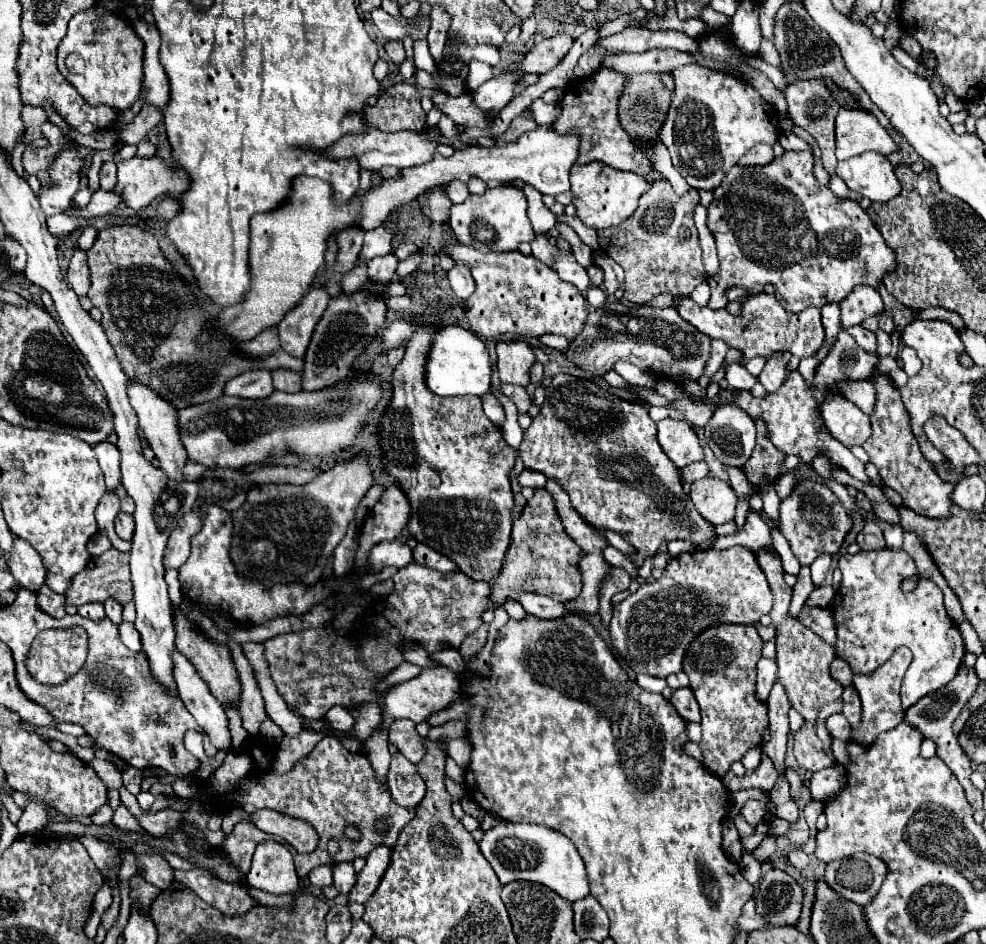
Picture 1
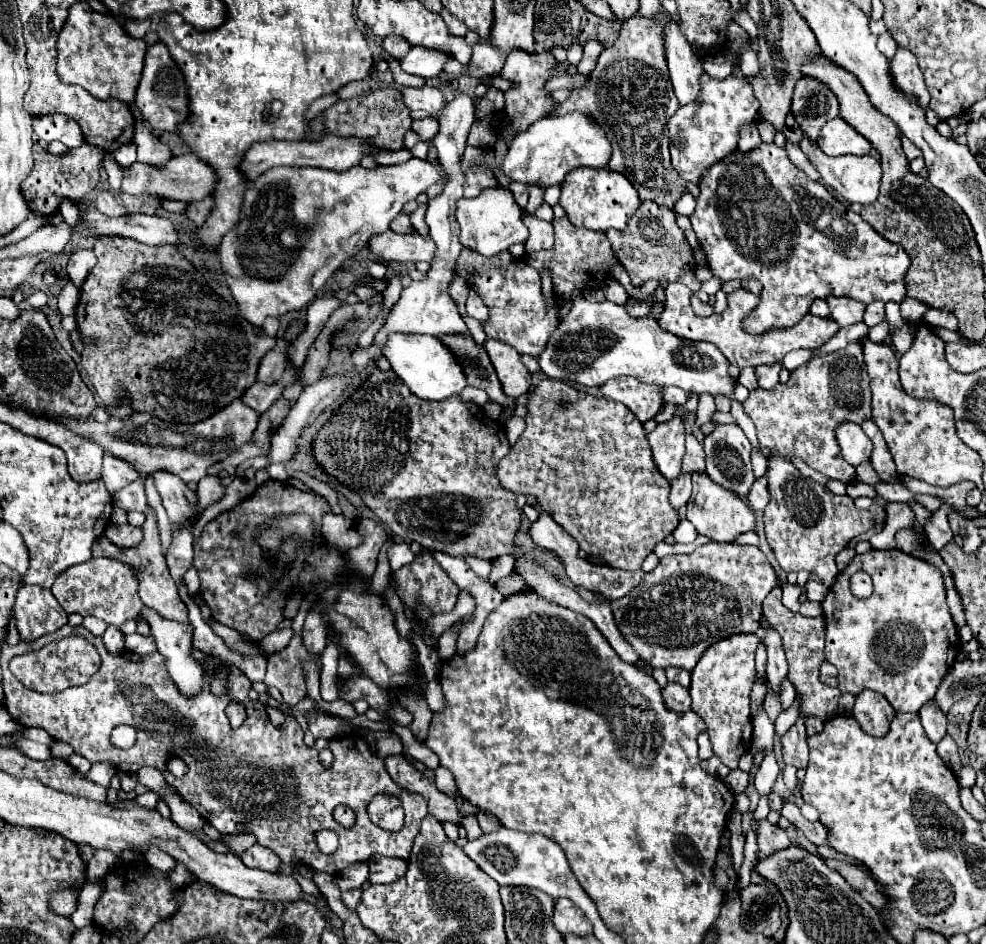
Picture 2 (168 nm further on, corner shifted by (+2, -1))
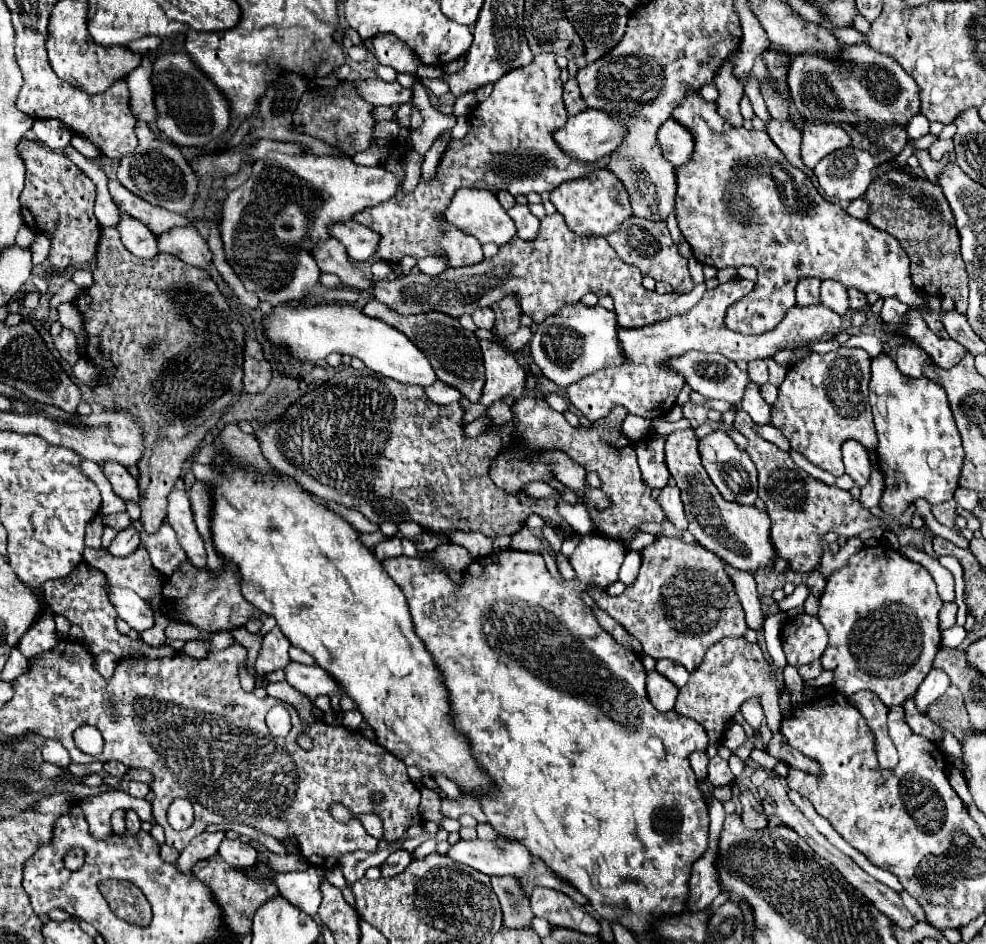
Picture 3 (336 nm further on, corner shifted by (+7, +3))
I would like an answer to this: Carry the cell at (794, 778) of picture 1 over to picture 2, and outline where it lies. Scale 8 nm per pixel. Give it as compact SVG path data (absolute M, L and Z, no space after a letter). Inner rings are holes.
M796 698L793 705L782 711L774 725L776 736L780 739L791 726L793 726L800 716L800 699Z

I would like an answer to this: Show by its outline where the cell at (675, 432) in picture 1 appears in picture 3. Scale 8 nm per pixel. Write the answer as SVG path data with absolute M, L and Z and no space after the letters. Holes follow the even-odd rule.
M650 434L648 438L636 442L636 454L642 478L652 488L664 488L670 478L664 462L664 442L666 436L660 434Z

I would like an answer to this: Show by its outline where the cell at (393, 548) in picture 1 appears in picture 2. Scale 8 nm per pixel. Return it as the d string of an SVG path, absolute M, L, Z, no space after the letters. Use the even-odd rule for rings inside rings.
M405 542L393 544L393 546L389 548L389 564L391 564L391 570L393 570L393 572L399 570L401 566L413 562L413 558L415 558L415 556L413 556L409 544L405 544Z

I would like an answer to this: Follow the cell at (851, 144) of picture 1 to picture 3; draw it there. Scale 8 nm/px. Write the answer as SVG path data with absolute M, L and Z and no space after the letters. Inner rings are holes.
M808 124L802 134L802 160L814 168L826 154L850 146L848 132L838 124Z

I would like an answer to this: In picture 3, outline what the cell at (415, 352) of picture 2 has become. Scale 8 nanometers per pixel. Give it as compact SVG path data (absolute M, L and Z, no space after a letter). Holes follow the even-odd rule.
M318 304L314 308L276 306L274 312L264 320L264 330L270 342L286 346L290 354L300 358L302 362L316 364L332 352L342 352L360 358L370 370L394 378L402 384L428 388L438 380L424 352L420 352L420 348L416 348L416 344L412 344L406 334L402 334L394 326L362 314L362 310L348 304Z

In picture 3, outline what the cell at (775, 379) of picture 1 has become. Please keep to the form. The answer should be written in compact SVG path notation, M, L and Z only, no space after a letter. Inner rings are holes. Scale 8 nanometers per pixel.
M752 360L752 362L748 362L748 376L756 384L768 382L768 366L766 366L766 362L764 360Z

